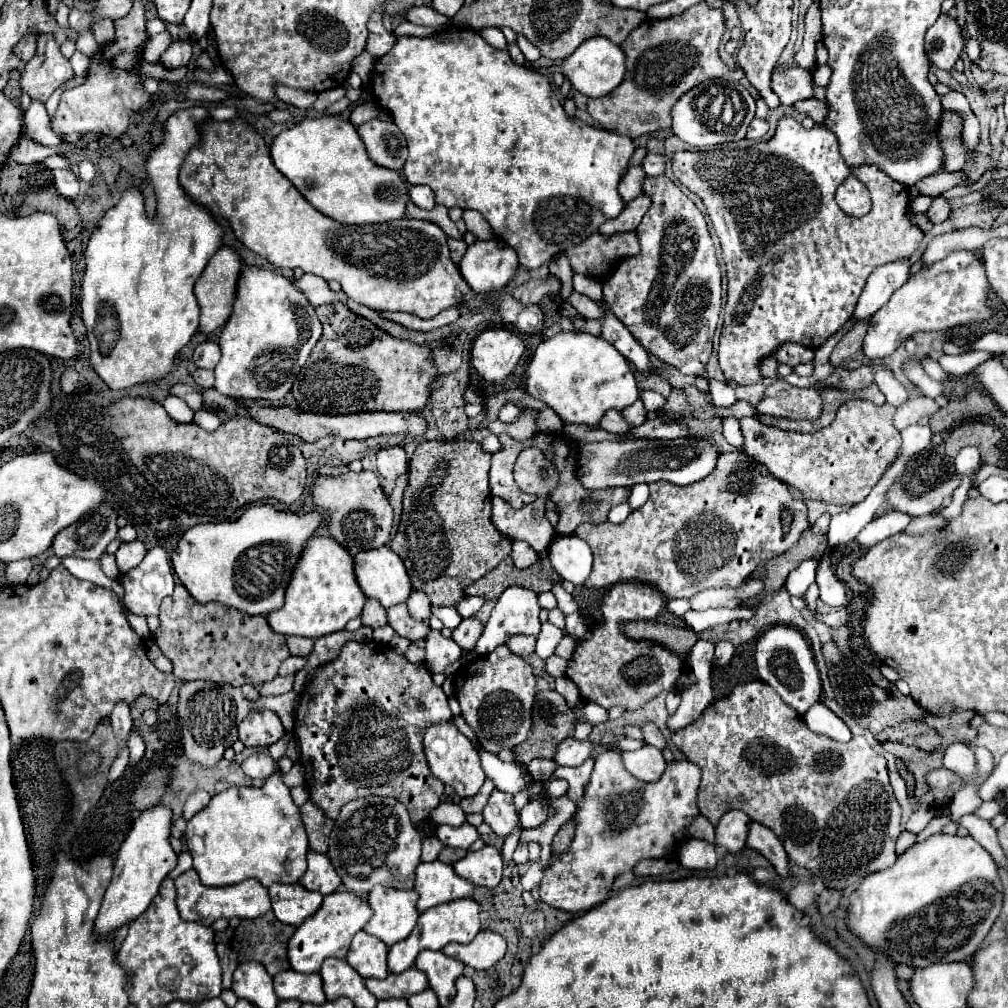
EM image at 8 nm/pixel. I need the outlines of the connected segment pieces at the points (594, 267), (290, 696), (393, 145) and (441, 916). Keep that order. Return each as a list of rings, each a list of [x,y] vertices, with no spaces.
[[[634,231],[614,235],[612,239],[592,233],[580,247],[568,251],[574,273],[608,273],[616,259],[626,259],[640,253],[638,237]]]
[[[290,691],[290,693],[284,693],[284,695],[278,695],[278,697],[260,697],[256,703],[254,703],[254,709],[270,709],[274,711],[284,729],[288,733],[292,733],[294,729],[294,711],[298,707],[298,693]]]
[[[372,119],[368,123],[362,123],[358,127],[358,133],[366,145],[366,151],[370,159],[386,169],[402,169],[408,149],[406,139],[396,127],[394,121],[384,119]]]
[[[456,899],[456,901],[448,901],[448,903],[440,903],[436,907],[430,907],[428,911],[420,913],[416,927],[412,929],[412,933],[390,947],[388,951],[388,967],[392,973],[400,973],[406,971],[414,965],[418,951],[422,949],[432,949],[432,951],[440,951],[444,945],[456,941],[456,943],[470,943],[476,933],[480,931],[480,905],[474,899]]]

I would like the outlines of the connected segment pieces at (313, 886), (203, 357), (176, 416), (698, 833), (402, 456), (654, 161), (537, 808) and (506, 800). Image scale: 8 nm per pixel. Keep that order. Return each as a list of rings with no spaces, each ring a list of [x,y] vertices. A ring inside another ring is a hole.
[[[308,851],[308,869],[306,869],[304,877],[300,879],[300,883],[308,891],[318,891],[322,895],[330,895],[338,889],[338,885],[342,881],[326,855],[316,853],[316,851]]]
[[[206,341],[206,343],[200,343],[196,349],[194,349],[194,363],[196,367],[202,367],[202,369],[214,369],[216,363],[220,361],[220,347],[218,343],[212,343],[212,341]]]
[[[168,395],[168,399],[166,399],[166,411],[178,423],[192,423],[192,415],[194,413],[192,413],[192,409],[180,397]]]
[[[700,815],[700,817],[696,817],[696,819],[692,821],[690,831],[688,831],[686,835],[688,835],[688,837],[696,837],[696,839],[704,839],[704,841],[716,845],[716,841],[714,841],[714,835],[716,835],[716,833],[714,833],[714,831],[716,831],[714,825]]]
[[[390,447],[390,449],[380,449],[376,453],[378,457],[378,471],[382,477],[396,481],[406,471],[406,453],[402,447]]]
[[[648,153],[642,161],[642,169],[646,175],[662,175],[664,173],[664,155],[656,155],[656,153]]]
[[[545,799],[530,801],[520,812],[524,829],[540,826],[548,818],[549,803]]]
[[[494,789],[484,811],[484,821],[494,829],[496,835],[510,835],[512,829],[516,827],[516,809],[514,809],[514,803],[512,803],[512,795],[510,793],[504,793],[500,789]]]

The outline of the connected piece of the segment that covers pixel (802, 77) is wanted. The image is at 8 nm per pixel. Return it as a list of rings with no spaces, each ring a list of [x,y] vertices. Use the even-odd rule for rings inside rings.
[[[780,65],[772,73],[772,91],[780,97],[780,103],[782,105],[794,105],[800,99],[810,99],[810,97],[814,97],[812,73],[808,69],[796,67],[796,65]]]

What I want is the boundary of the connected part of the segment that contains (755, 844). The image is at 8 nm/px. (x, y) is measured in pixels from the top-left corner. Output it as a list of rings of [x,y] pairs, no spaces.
[[[752,823],[752,829],[750,829],[750,835],[748,835],[748,847],[760,851],[776,869],[776,873],[780,877],[790,877],[790,865],[788,865],[788,855],[782,847],[782,843],[776,839],[776,835],[760,825],[760,823]]]

